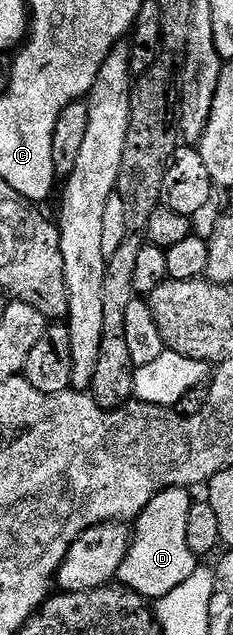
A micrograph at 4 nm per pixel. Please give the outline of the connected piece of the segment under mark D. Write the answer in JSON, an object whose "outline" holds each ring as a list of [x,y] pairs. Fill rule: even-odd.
{"outline":[[[166,489],[144,507],[143,512],[134,522],[133,544],[119,568],[118,584],[137,591],[142,597],[158,599],[169,595],[173,587],[181,587],[181,583],[185,583],[185,579],[193,575],[197,567],[197,558],[195,552],[189,547],[189,511],[193,504],[193,497],[189,494],[187,489]]]}

